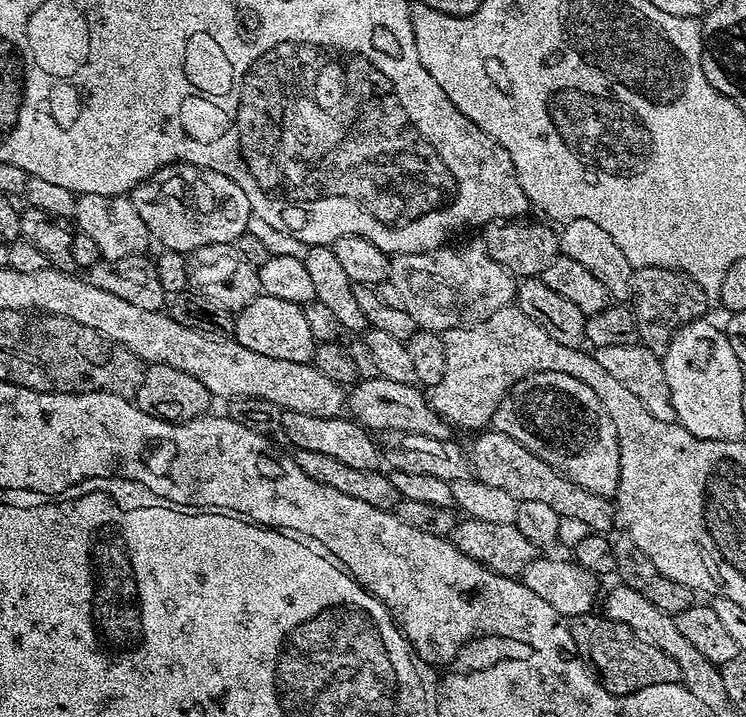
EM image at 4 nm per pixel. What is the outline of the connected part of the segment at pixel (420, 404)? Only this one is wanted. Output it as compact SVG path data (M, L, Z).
M381 375L373 380L360 380L351 389L346 400L346 408L347 411L352 411L349 412L351 419L376 434L402 430L410 434L426 434L439 440L449 439L450 426L432 409L431 399L419 391L424 393L416 384L390 382Z

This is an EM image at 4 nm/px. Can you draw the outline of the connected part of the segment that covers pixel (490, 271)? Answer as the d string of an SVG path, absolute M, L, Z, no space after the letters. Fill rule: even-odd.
M483 243L464 244L461 248L452 247L435 248L429 252L401 252L391 257L388 280L402 294L402 299L406 302L404 308L410 318L414 318L417 329L442 334L451 328L463 328L484 320L500 308L509 307L516 299L517 277L507 272L498 262L494 262Z

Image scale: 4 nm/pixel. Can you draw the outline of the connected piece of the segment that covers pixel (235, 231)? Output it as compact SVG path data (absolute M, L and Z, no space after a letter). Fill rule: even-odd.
M168 164L160 168L149 180L144 180L132 189L130 199L134 210L138 210L142 217L145 233L149 237L153 236L161 244L161 249L169 252L187 254L198 250L198 246L235 244L236 239L248 231L248 219L253 216L250 202L246 202L246 194L242 194L242 186L238 186L226 174L193 164Z

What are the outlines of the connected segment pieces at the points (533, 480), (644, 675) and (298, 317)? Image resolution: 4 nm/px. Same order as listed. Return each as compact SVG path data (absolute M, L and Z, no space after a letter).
M484 430L470 444L470 459L472 461L472 476L486 482L486 486L498 486L498 490L506 490L516 501L529 500L543 502L550 506L559 516L578 518L586 522L589 530L596 534L611 533L612 516L614 520L614 504L611 499L602 494L594 494L566 478L558 470L554 470L542 458L538 458L522 442L510 438L510 434L502 434L495 430Z
M589 614L571 617L570 627L576 652L610 694L625 696L646 690L646 686L678 684L682 681L682 670L678 670L678 662L674 662L670 654L658 650L658 646L650 642L642 642L642 638L638 638L638 634L622 622L609 620L603 614Z
M261 294L241 312L235 313L235 318L234 338L242 346L246 346L246 350L266 354L266 358L274 358L282 362L302 362L303 364L309 363L316 352L316 339L314 334L310 334L306 314L299 304L282 302L282 298L270 298Z

